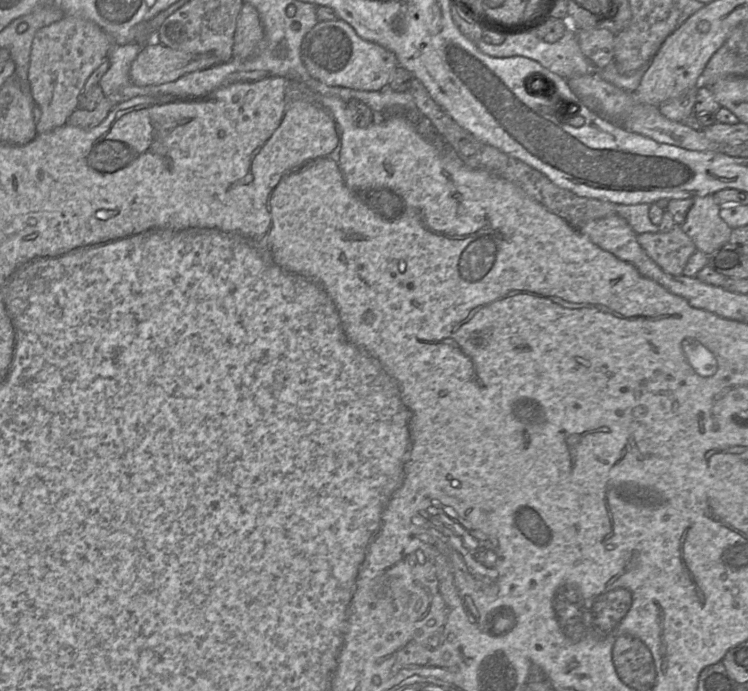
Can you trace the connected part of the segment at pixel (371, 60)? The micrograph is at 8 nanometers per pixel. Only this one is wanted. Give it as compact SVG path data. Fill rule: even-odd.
M342 19L318 22L304 37L301 59L308 73L327 86L362 91L377 91L388 87L390 76L398 66L396 56L382 46L362 39Z

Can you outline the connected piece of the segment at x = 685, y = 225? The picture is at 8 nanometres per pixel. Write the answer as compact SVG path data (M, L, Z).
M713 195L691 199L693 205L680 226L692 239L696 250L708 255L729 241L732 228L720 217L721 206Z

